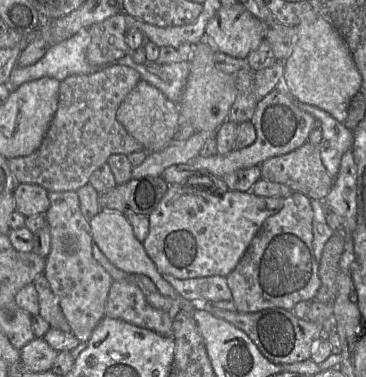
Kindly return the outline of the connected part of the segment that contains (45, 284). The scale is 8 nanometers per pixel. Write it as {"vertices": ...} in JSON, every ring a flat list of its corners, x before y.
{"vertices":[[39,273,32,284,35,286,39,302,39,315,51,328,71,332,70,325,63,314,58,297,53,293,50,283,43,273]]}

